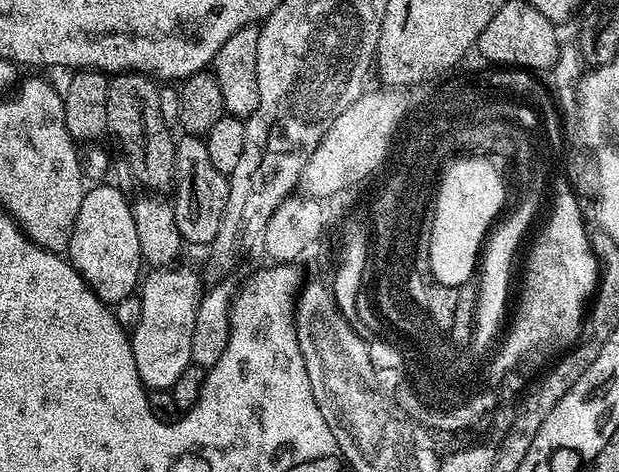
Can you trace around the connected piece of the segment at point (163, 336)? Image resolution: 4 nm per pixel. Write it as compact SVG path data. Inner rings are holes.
M184 263L170 267L155 267L142 278L138 297L141 315L130 334L133 363L137 363L137 375L148 390L170 391L173 383L192 365L193 333L197 323L199 301L205 292L205 281L195 269Z

